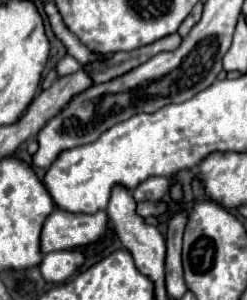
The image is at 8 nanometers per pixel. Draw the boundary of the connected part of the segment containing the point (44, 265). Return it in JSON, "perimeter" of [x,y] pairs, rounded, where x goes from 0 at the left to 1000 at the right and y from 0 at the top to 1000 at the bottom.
{"perimeter":[[[312,830],[223,837],[174,857],[158,897],[190,943],[255,943],[336,883],[336,870],[344,870],[336,843]]]}

